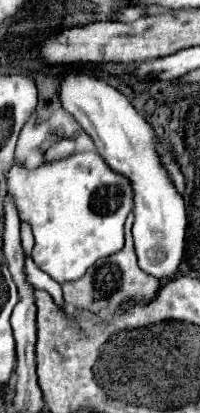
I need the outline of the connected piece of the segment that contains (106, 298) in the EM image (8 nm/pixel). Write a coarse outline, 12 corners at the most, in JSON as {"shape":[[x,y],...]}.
{"shape":[[132,220],[126,244],[82,278],[62,284],[66,302],[110,318],[126,300],[160,286],[138,266]]}

